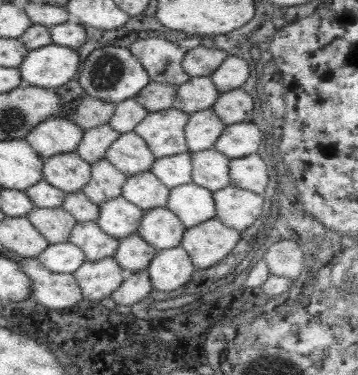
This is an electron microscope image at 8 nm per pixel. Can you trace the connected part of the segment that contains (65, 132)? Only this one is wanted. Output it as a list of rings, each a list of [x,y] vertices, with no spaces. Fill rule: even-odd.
[[[53,116],[29,131],[24,140],[42,158],[59,153],[75,152],[81,143],[83,129],[70,122],[66,116]]]

